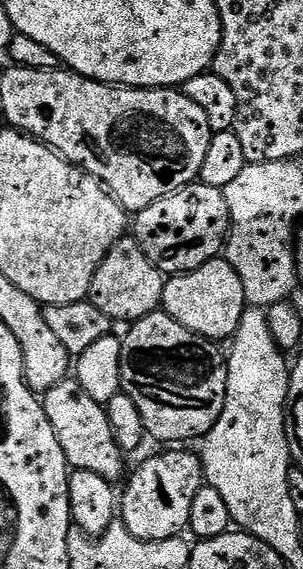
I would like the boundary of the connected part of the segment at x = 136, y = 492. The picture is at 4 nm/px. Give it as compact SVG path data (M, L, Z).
M167 449L164 455L147 459L126 480L127 488L121 491L121 520L129 533L141 542L159 542L182 536L189 528L189 512L193 497L205 485L203 460L187 449Z

